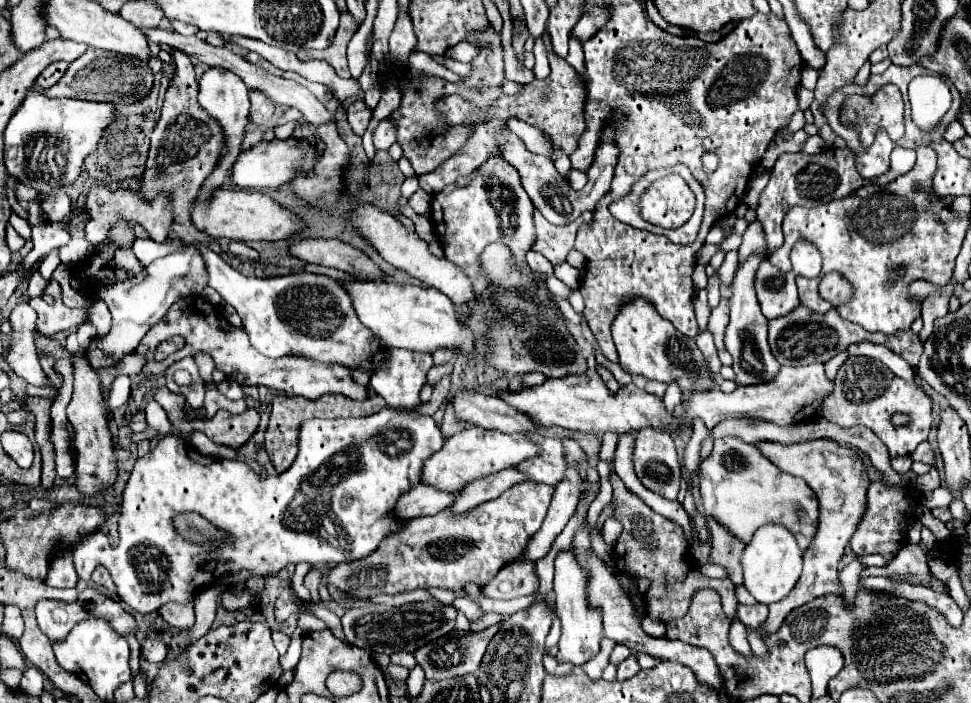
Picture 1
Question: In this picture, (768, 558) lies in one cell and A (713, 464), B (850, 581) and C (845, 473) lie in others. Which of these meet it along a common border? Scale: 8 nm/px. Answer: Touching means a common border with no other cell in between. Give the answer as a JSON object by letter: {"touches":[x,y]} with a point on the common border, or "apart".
{"A":{"touches":[784,526]},"B":"apart","C":{"touches":[795,583]}}

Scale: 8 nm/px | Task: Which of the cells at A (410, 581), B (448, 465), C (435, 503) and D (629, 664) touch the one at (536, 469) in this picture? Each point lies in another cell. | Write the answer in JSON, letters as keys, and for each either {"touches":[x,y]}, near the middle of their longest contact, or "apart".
{"A":{"touches":[541,482]},"B":{"touches":[534,457]},"C":"apart","D":"apart"}

